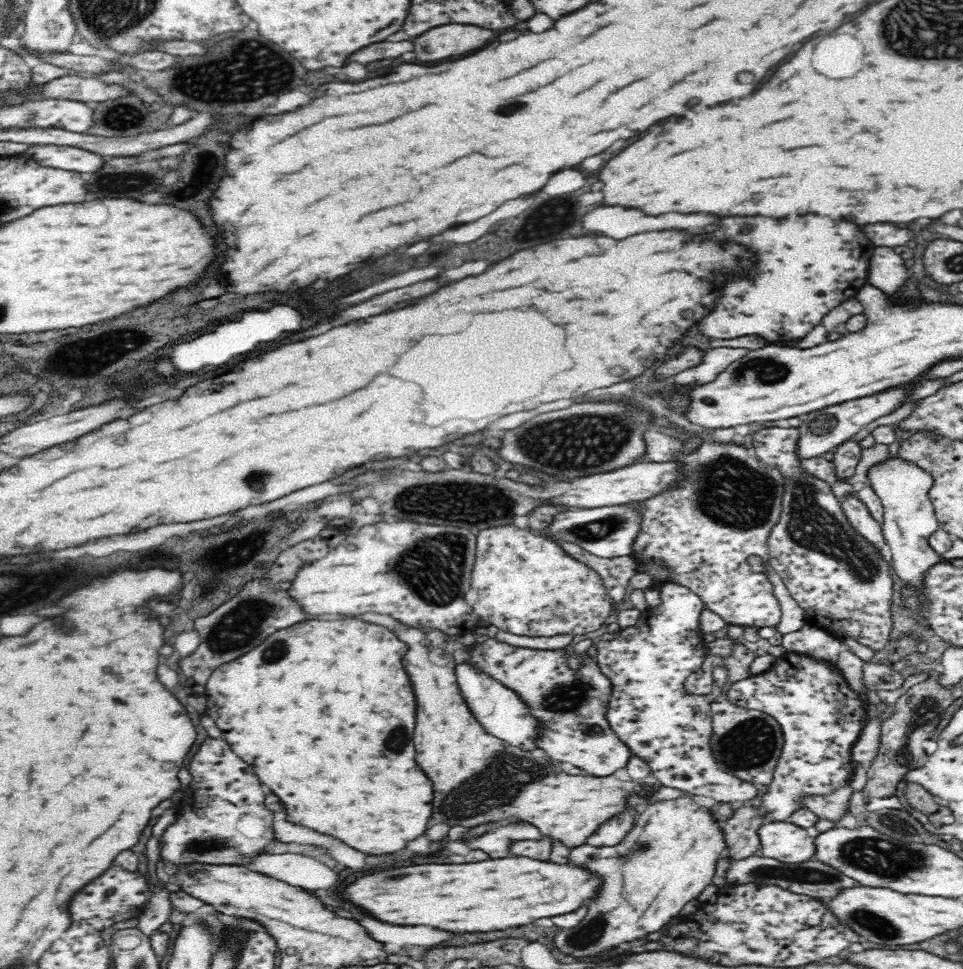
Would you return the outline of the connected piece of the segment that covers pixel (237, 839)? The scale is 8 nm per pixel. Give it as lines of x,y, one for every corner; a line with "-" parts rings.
208,737
189,764
193,781
185,788
184,800
179,805
180,815
160,838
160,857
170,860
176,866
202,862
210,864
236,865
240,860
258,856
273,844
275,838
272,826
272,812
264,803
267,792
262,792
262,784
252,772
250,765
234,754
230,745
223,738

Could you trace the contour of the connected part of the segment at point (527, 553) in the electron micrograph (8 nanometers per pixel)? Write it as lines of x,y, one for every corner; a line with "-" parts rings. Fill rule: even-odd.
513,522
482,529
476,535
474,567
465,600
478,615
481,624
492,624
504,632
520,636
578,636
605,626
613,601
602,578
592,568
566,553
560,545
530,528
519,528

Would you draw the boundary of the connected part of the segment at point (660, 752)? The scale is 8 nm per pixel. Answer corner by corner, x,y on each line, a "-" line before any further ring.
664,582
657,589
662,600
658,606
642,611
634,626
618,629
618,638
600,641
595,646
597,665
612,683
607,721
631,752
646,762
651,770
650,777
657,779
661,786
677,788
695,796
708,796
717,802
747,804
756,797
756,786
724,772
718,766
711,749
713,730
710,702
714,702
722,692
722,686
728,679
728,669
723,666
712,668
713,684
710,693
694,695
685,689
686,678
697,672
707,654
706,642
698,625
698,618
705,605
686,586

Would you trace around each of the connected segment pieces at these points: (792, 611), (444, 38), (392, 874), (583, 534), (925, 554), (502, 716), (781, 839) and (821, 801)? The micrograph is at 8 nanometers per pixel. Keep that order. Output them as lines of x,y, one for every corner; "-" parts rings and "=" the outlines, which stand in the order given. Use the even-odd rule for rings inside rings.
770,560
765,561
765,574
772,583
772,590
781,607
781,621
777,624
777,631
782,634
788,632
796,632
800,630
804,624
804,610
794,601
790,591
785,587
783,580
774,571
=
446,24
418,36
414,40
414,52
420,62
434,62
434,60
478,50
486,46
492,38
494,38
494,32
486,28
=
524,856
472,864
420,864
364,874
346,886
342,898
380,922
432,926
446,932
496,932
530,924
538,918
574,912
600,890
600,880
570,864
540,862
=
626,503
596,508
570,508
554,517
549,534
558,541
573,543
601,558
615,558
632,554
632,545
641,529
641,508
=
898,456
870,467
868,476
868,484
883,504
881,527
886,543
892,551
894,573
900,579
902,588
910,589
919,598
917,610
910,614
921,615
920,610
928,606
928,598
923,596
923,582
936,564
946,561
942,555
938,555
932,549
929,542
930,536
939,529
939,522
936,520
934,507
928,496
930,484
934,482
934,479
918,466
902,461
=
466,662
455,665
455,676
466,705
470,708
474,718
486,729
486,732
502,739
505,743
522,748
522,750
533,750
536,747
536,743
534,743
534,738
538,736
536,719
528,713
528,707
522,703
514,691
484,672
479,672
477,668
=
772,821
762,824
758,829
758,837
760,837
762,856
776,859
780,862
792,864
805,863
806,860
812,859
816,852
816,845
814,845
815,838
808,835
806,828
787,821
=
848,782
843,787
837,788
832,794
824,796
810,795
801,804
809,808
820,819
826,819
836,824
842,818
846,818
846,813
849,812
848,801
852,794
852,788

